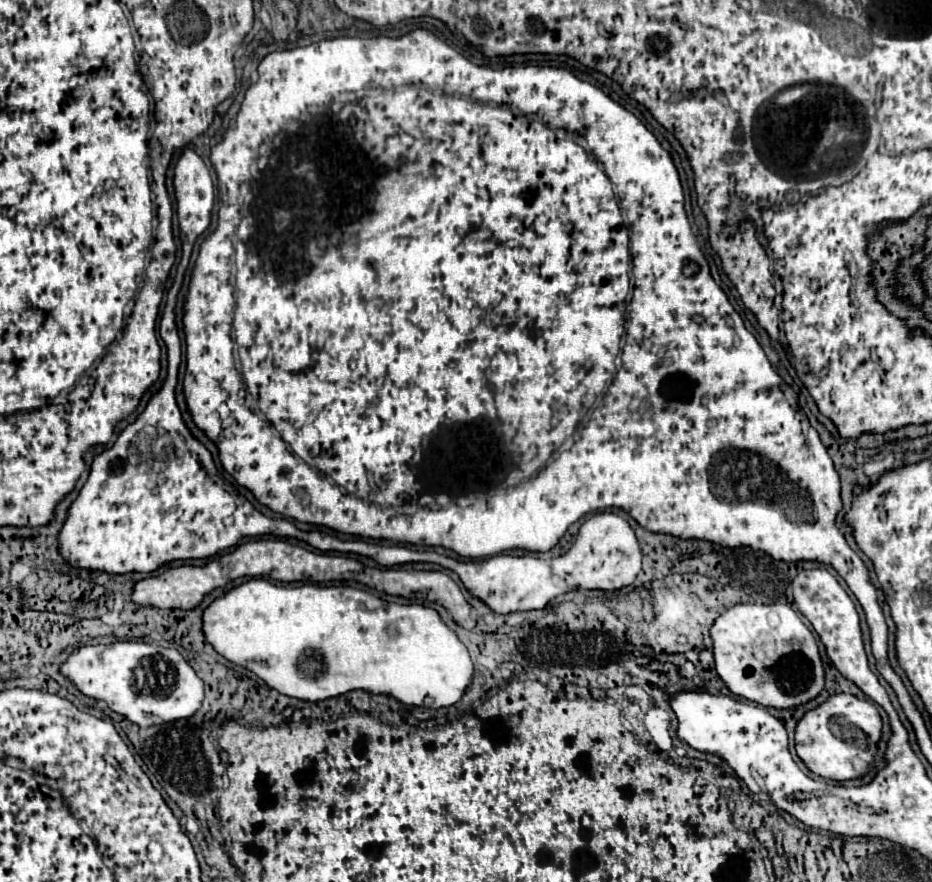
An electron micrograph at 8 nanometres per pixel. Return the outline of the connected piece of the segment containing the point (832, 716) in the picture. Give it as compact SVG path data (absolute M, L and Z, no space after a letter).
M834 693L822 705L806 711L798 719L794 743L798 757L812 773L824 779L844 781L868 773L880 733L882 719L870 701L848 693Z

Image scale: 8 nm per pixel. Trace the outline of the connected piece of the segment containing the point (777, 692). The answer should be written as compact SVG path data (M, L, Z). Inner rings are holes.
M738 603L712 625L716 673L730 693L764 707L788 709L814 699L824 687L824 669L810 629L788 605Z

